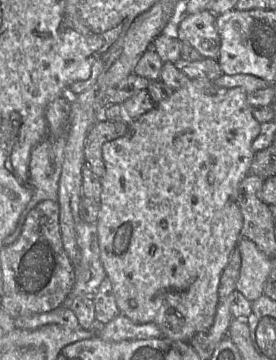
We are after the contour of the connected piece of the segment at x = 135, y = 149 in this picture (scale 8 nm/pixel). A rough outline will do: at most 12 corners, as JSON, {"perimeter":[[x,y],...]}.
{"perimeter":[[191,79],[102,146],[120,314],[214,323],[260,123]]}

